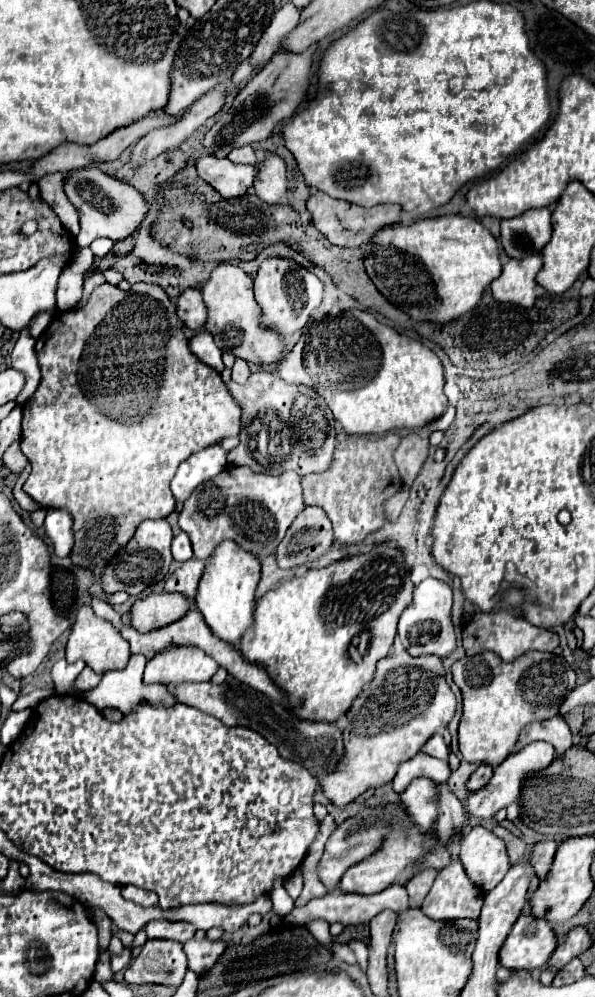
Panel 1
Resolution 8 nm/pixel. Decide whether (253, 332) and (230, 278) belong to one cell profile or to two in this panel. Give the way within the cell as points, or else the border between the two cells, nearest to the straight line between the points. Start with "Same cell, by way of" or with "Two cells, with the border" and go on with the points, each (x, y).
Same cell, by way of (244, 313)

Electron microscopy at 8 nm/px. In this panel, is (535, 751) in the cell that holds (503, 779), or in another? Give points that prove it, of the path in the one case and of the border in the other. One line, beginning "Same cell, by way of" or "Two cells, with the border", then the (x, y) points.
Same cell, by way of (503, 777)

